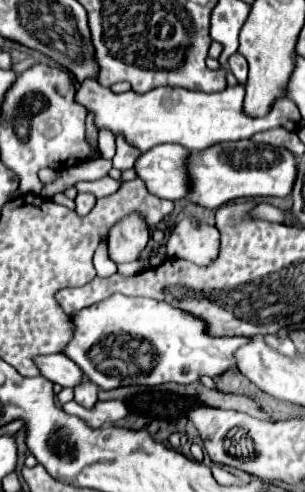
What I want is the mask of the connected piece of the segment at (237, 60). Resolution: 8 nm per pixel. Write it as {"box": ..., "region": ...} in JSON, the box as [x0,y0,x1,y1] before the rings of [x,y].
{"box":[228,53,248,83],"region":[[[234,53],[228,59],[228,65],[230,65],[230,71],[234,73],[234,77],[238,79],[238,83],[244,83],[246,75],[248,75],[248,63],[246,63],[246,59],[240,53]]]}

